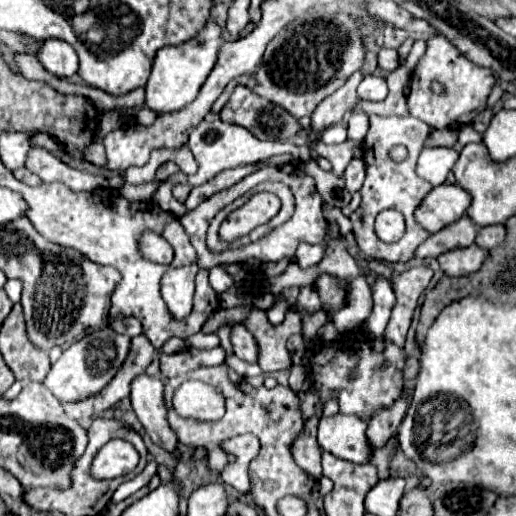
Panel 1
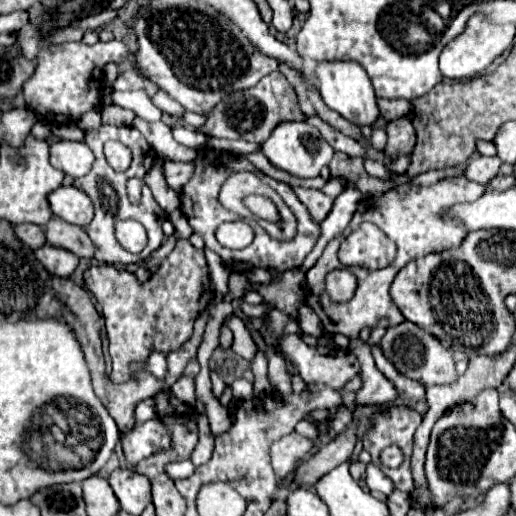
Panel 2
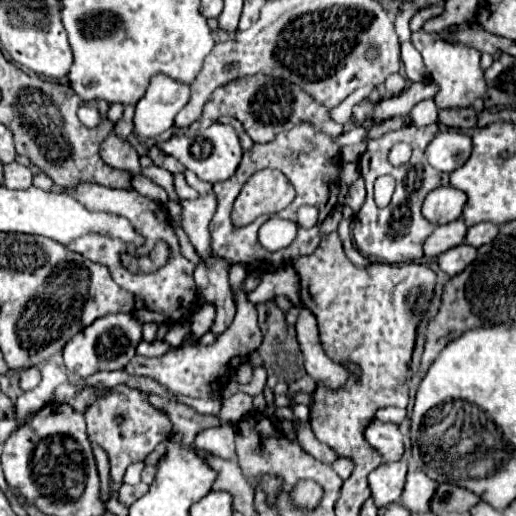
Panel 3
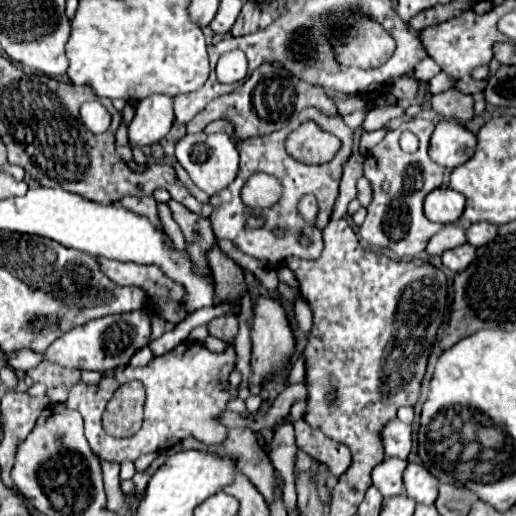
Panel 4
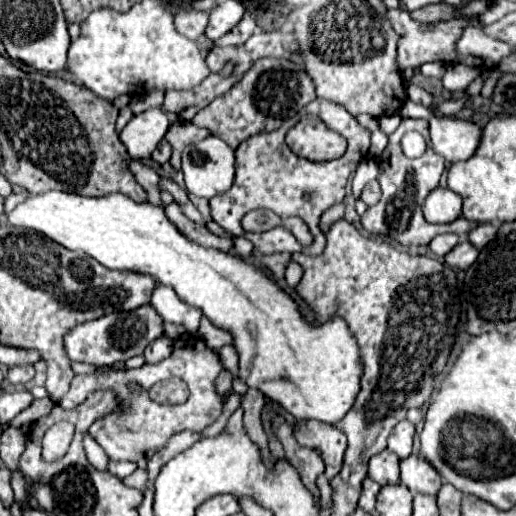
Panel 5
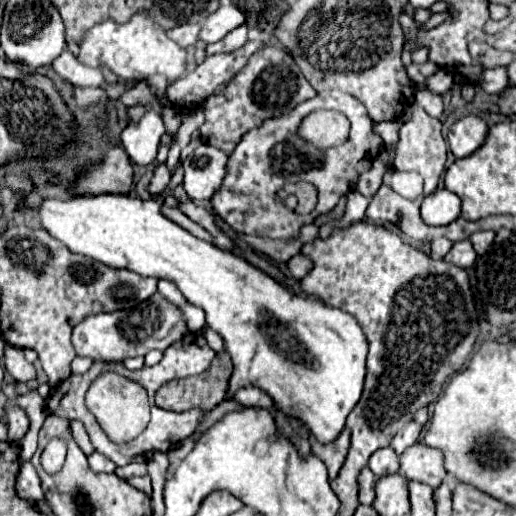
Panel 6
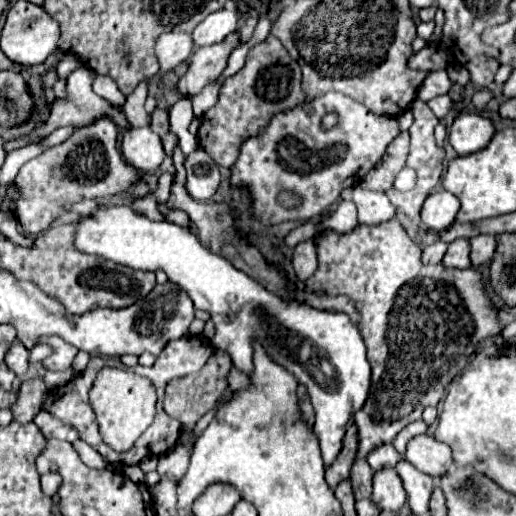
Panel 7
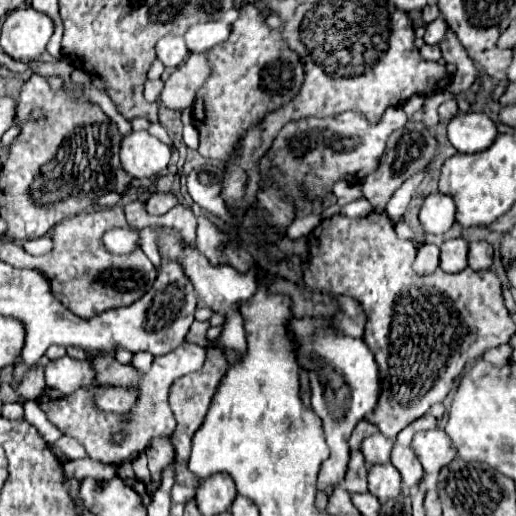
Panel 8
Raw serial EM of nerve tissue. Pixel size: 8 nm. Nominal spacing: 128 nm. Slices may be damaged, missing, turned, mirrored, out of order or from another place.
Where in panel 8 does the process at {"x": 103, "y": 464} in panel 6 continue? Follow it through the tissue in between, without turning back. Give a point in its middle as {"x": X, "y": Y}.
{"x": 73, "y": 450}

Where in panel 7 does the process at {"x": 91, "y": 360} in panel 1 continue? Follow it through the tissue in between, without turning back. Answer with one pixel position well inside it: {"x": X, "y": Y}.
{"x": 147, "y": 327}

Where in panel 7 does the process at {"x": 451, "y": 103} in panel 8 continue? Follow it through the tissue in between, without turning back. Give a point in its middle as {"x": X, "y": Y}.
{"x": 441, "y": 105}

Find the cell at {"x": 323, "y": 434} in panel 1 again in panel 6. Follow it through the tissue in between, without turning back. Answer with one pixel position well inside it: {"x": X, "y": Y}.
{"x": 408, "y": 436}

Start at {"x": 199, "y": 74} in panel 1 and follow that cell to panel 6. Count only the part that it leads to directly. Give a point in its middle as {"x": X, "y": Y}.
{"x": 140, "y": 140}

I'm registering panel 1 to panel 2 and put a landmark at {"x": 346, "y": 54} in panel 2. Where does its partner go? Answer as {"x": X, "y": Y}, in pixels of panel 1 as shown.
{"x": 169, "y": 54}

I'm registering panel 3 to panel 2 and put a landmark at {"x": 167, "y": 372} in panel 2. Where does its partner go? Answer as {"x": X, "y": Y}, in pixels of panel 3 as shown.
{"x": 348, "y": 372}

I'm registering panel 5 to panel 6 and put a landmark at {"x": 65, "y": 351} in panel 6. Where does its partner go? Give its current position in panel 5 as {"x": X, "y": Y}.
{"x": 65, "y": 351}

